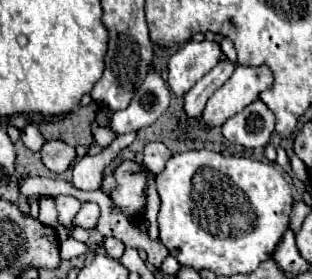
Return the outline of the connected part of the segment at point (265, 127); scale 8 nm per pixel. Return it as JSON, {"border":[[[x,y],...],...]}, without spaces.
{"border":[[[256,100],[248,104],[242,112],[228,118],[222,124],[222,134],[234,144],[246,148],[264,148],[274,132],[274,122],[274,112],[262,100]]]}

